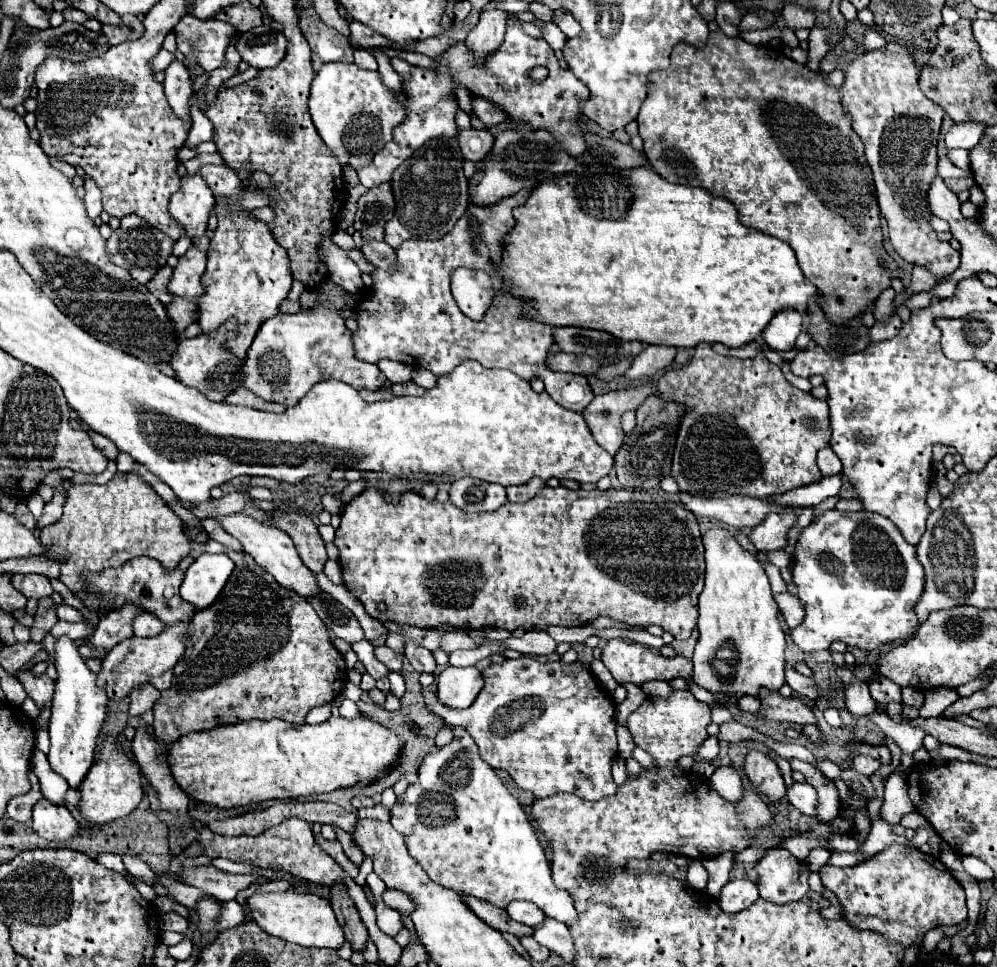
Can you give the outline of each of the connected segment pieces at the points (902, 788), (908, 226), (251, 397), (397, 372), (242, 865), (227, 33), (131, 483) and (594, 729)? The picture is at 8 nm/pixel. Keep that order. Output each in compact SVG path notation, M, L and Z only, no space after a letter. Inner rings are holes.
M892 772L890 786L884 788L884 804L880 808L880 816L888 824L898 824L900 818L908 812L914 812L914 804L908 798L908 784L898 772Z
M888 40L888 44L880 50L858 52L846 64L842 92L842 108L852 116L852 130L860 136L864 144L864 154L868 166L874 176L878 206L882 216L888 222L890 242L900 258L912 264L920 264L934 274L952 274L960 264L960 252L956 252L948 242L940 242L936 232L930 228L928 204L926 204L926 188L936 178L936 142L942 124L944 110L928 100L918 88L918 66L914 60L914 52L896 40Z
M236 388L230 396L226 396L226 402L228 404L242 404L242 406L250 406L250 408L256 408L256 410L268 410L268 412L282 412L286 410L286 406L282 404L276 404L276 402L268 402L260 396L256 396L252 390L248 388Z
M380 360L378 362L378 368L394 384L396 382L408 382L408 380L412 380L412 368L408 364L392 360Z
M216 858L212 860L212 864L224 872L231 874L249 874L253 872L254 866L252 862L230 862L230 860L222 860L222 858Z
M182 16L178 26L174 28L178 50L182 54L190 54L190 46L200 48L200 64L206 72L212 72L214 68L224 64L224 52L230 44L230 40L236 36L236 30L230 24L224 24L220 20L208 20L208 22L196 22L194 16Z
M116 472L106 484L72 484L66 490L62 518L42 528L40 540L50 546L46 552L48 556L68 556L60 568L60 580L72 592L84 588L84 582L80 580L84 570L102 572L108 566L116 568L136 556L150 556L166 568L176 568L178 562L190 554L192 544L184 530L184 522L156 494L156 490L134 472Z
M530 656L492 664L484 670L484 688L466 710L440 706L430 688L422 688L422 694L432 712L442 716L444 722L464 728L476 740L480 754L488 764L506 770L522 790L530 790L536 798L546 798L556 792L572 792L584 800L596 802L616 794L616 784L610 774L610 764L618 755L614 704L594 680L588 666L578 662L538 662Z

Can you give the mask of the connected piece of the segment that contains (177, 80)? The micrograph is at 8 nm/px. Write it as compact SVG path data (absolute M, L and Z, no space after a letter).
M174 60L174 62L166 68L164 90L166 90L166 98L168 98L170 106L172 106L172 110L174 110L180 118L186 118L188 112L190 112L188 98L192 96L192 80L190 80L188 68L186 68L180 60Z

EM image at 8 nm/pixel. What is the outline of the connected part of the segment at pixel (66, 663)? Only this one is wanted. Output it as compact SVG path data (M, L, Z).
M68 636L56 638L54 666L58 672L58 680L56 680L56 692L52 698L52 716L48 726L48 732L50 732L48 762L52 770L64 776L72 788L78 788L86 778L88 768L92 766L96 756L96 738L106 718L108 696L102 688L98 688L96 684L98 674L84 664L72 638Z

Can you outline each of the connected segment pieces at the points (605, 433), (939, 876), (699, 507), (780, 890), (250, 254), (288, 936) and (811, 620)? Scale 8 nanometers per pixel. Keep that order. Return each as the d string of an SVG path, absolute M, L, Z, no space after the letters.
M638 386L638 388L628 388L628 390L614 390L606 392L602 396L596 396L588 408L584 408L582 416L594 436L594 440L608 452L616 454L618 448L622 446L622 426L620 418L626 410L636 410L646 396L650 396L654 390L652 386Z
M892 844L856 866L836 868L826 864L818 874L824 888L838 896L850 924L876 930L898 940L904 948L918 942L918 936L930 928L956 926L968 918L964 890L950 870L938 858L912 846Z
M678 492L684 508L694 512L694 516L706 516L710 520L724 522L734 528L746 528L760 524L768 512L776 508L784 508L778 504L770 504L766 500L748 498L748 496L726 496L726 498L706 498L694 496L688 492Z
M772 848L756 864L758 890L764 900L774 904L790 904L808 894L810 870L786 848Z
M208 164L200 168L200 174L216 196L218 228L214 230L214 238L210 240L208 248L208 268L204 274L206 292L200 296L198 324L202 332L210 332L224 324L230 316L238 318L240 328L236 336L230 334L228 348L234 356L244 358L260 324L280 312L280 304L286 300L292 288L290 260L284 248L272 236L268 224L252 218L246 208L238 206L238 196L246 192L246 188L232 168L226 164Z
M256 892L246 902L252 918L256 924L282 940L300 944L300 946L318 946L318 948L334 948L338 950L344 942L344 934L340 924L336 922L336 916L330 908L330 902L326 898L320 898L316 894L300 894L300 892Z
M836 508L820 514L798 534L792 558L792 578L806 608L806 620L794 628L790 636L804 652L828 650L834 640L842 640L850 648L872 652L884 644L908 640L918 628L914 606L924 592L924 568L916 560L916 546L908 544L900 530L880 514L862 510L862 522L852 520Z

